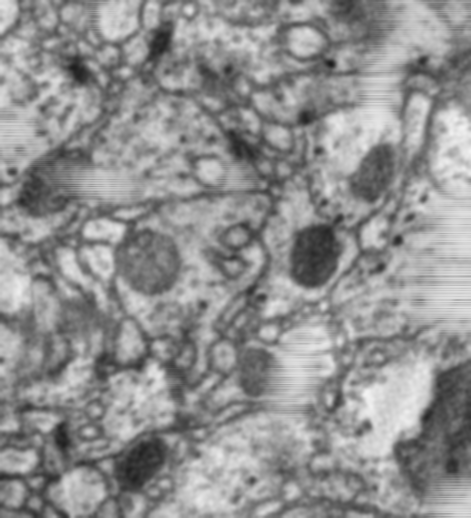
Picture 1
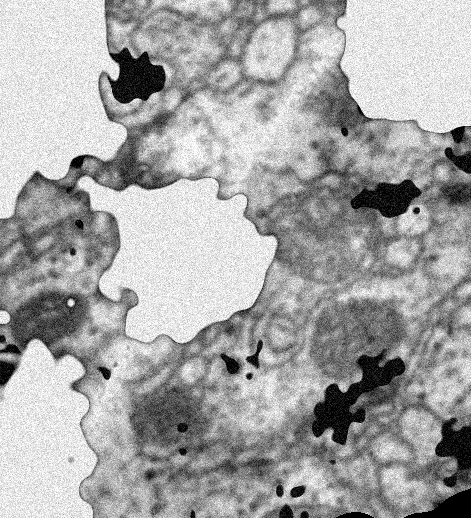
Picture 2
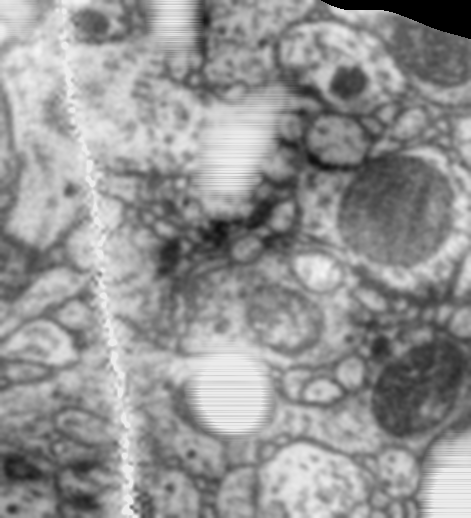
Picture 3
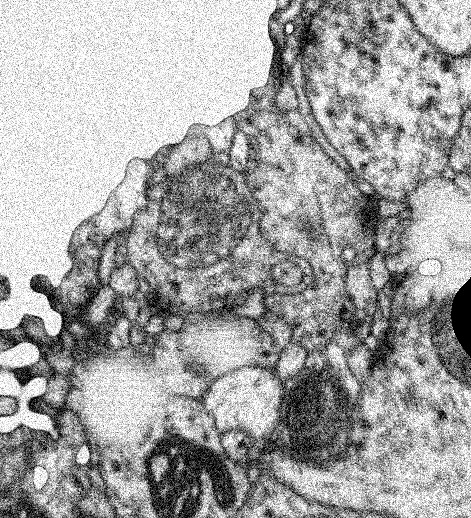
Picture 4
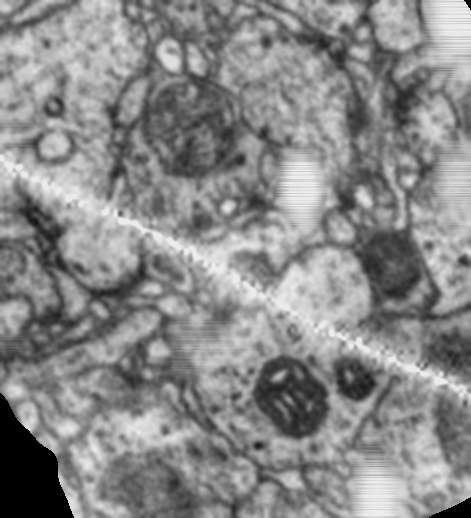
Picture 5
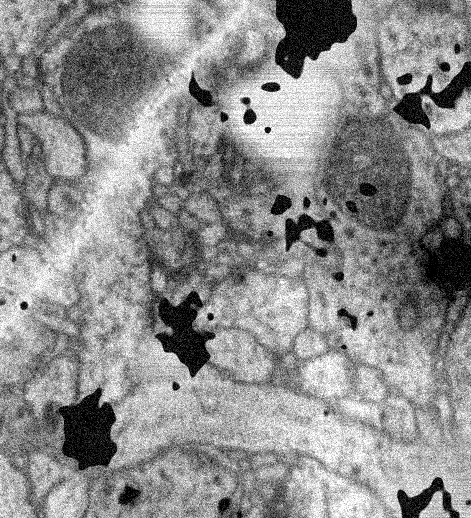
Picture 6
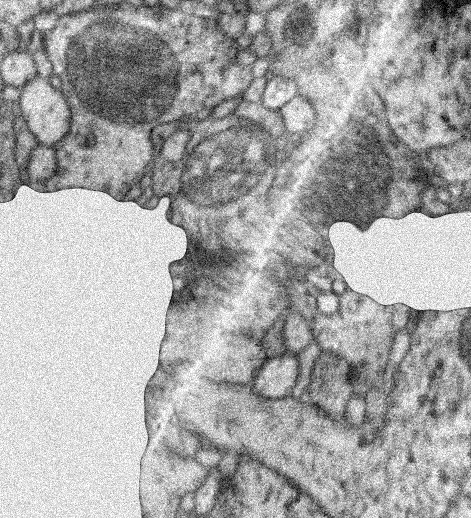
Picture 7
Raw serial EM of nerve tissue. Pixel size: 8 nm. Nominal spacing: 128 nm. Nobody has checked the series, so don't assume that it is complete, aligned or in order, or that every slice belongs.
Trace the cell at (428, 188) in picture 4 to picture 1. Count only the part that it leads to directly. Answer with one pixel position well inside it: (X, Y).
(120, 16)

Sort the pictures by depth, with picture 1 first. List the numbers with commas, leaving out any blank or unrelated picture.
1, 5, 4, 2, 7, 6, 3

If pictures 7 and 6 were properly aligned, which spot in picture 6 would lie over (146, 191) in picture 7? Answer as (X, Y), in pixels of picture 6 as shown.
(179, 190)

